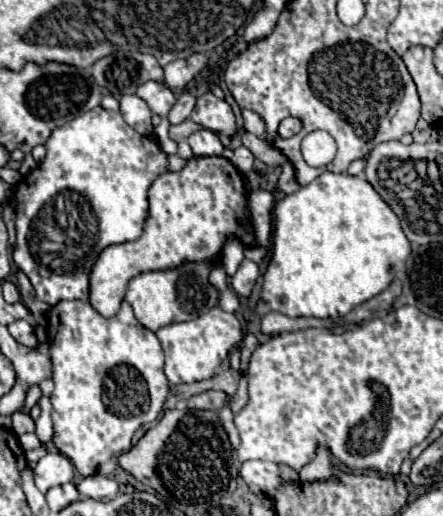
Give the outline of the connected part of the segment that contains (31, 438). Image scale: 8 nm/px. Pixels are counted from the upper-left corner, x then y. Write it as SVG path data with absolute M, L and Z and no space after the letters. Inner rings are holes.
M24 433L18 439L20 439L20 445L22 445L24 451L36 449L36 447L46 447L46 443L40 443L40 439L36 437L36 433Z

